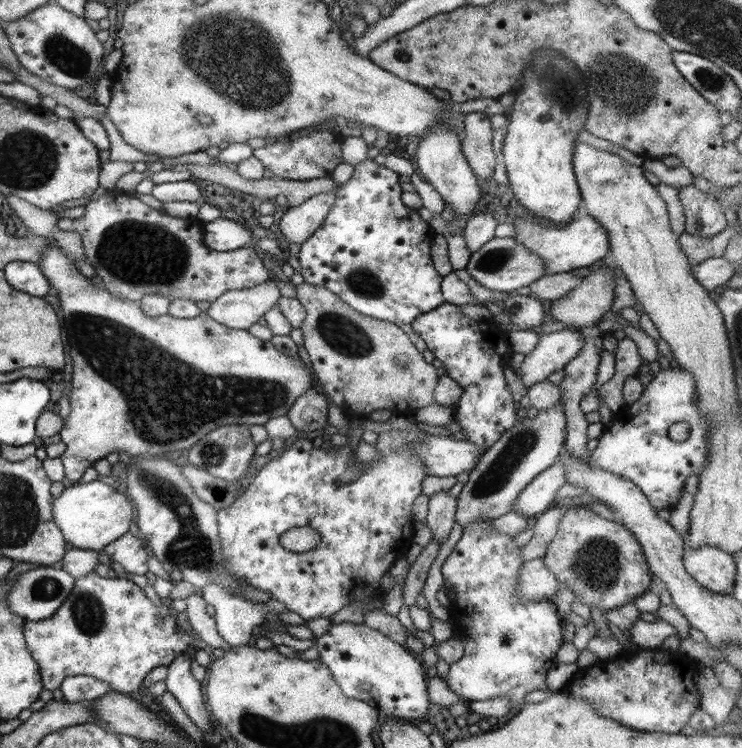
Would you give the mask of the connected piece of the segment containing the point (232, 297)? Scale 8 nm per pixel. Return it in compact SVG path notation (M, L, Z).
M268 279L254 288L226 291L219 296L206 314L230 329L248 330L255 322L261 322L265 312L274 306L280 289L274 280Z

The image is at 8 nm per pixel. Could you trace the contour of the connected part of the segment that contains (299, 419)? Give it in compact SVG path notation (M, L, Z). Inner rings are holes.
M311 388L288 412L288 419L297 431L316 431L324 429L327 425L328 406L330 401L319 388Z

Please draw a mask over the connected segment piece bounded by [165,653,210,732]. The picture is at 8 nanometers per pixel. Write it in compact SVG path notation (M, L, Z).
M191 653L178 655L168 666L168 676L165 680L167 691L176 697L192 722L202 732L210 728L208 706L203 702L202 686L192 675L190 663Z

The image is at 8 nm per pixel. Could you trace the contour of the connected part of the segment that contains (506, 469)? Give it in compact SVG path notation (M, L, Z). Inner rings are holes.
M560 396L560 402L558 402L558 405L554 405L554 408L538 412L535 419L520 419L514 428L504 432L498 442L484 452L478 466L472 470L470 479L463 484L462 491L457 496L455 520L463 526L462 528L466 528L465 526L468 523L475 520L492 520L512 511L516 499L528 484L558 461L558 456L562 452L565 442L566 417L564 417L562 396Z

